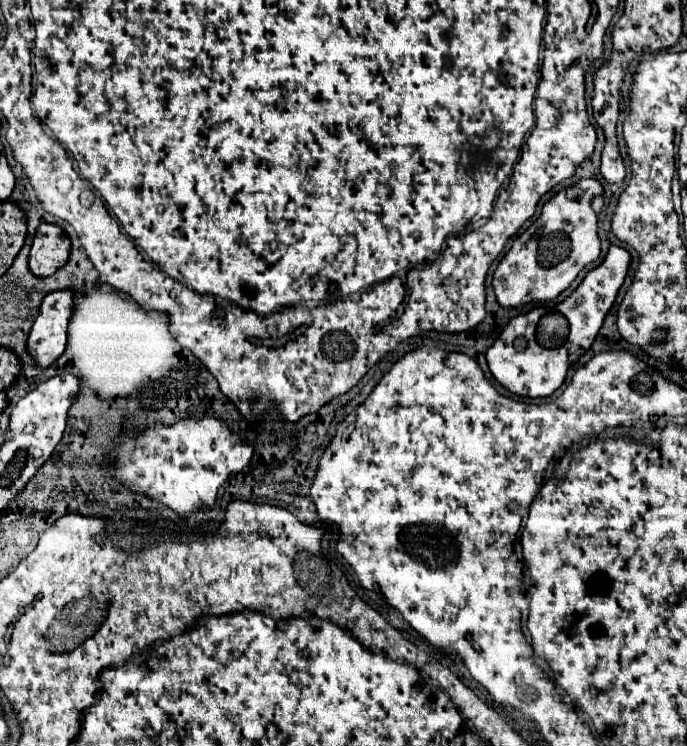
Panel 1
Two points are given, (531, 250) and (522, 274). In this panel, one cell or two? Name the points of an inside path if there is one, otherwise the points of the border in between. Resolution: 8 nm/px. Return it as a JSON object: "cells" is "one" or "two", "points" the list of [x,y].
{"cells":"one","points":[[531,264]]}

